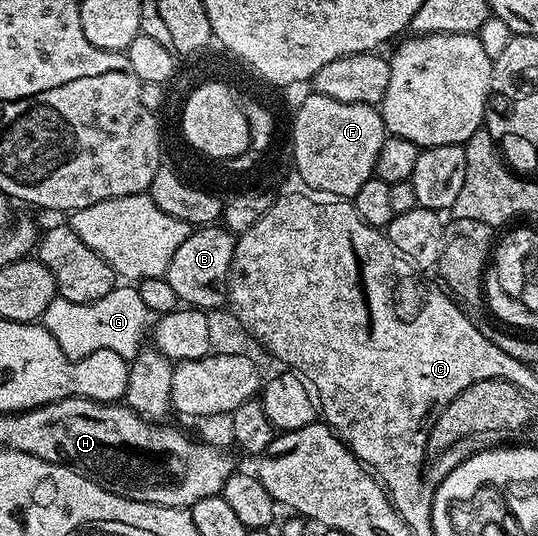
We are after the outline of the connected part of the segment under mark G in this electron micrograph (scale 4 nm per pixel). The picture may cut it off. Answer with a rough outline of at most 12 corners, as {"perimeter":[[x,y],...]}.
{"perimeter":[[139,287],[93,304],[54,299],[42,323],[71,360],[130,362],[150,313]]}

